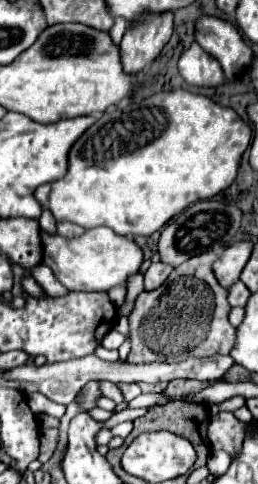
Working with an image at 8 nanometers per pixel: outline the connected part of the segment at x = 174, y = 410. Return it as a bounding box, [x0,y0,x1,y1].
[106,381,210,467]

